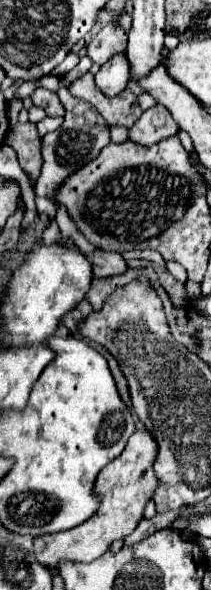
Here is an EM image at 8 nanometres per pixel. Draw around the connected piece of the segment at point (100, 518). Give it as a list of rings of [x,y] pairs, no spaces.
[[[137,430],[129,438],[121,456],[109,462],[97,478],[95,490],[97,494],[101,494],[101,506],[97,514],[73,530],[67,530],[61,534],[37,536],[35,540],[37,560],[47,568],[51,566],[55,568],[57,562],[61,560],[93,562],[95,558],[105,554],[115,540],[125,540],[143,520],[143,510],[159,486],[155,470],[153,470],[153,462],[157,460],[157,454],[159,454],[159,448],[157,448],[155,438],[147,430]]]

